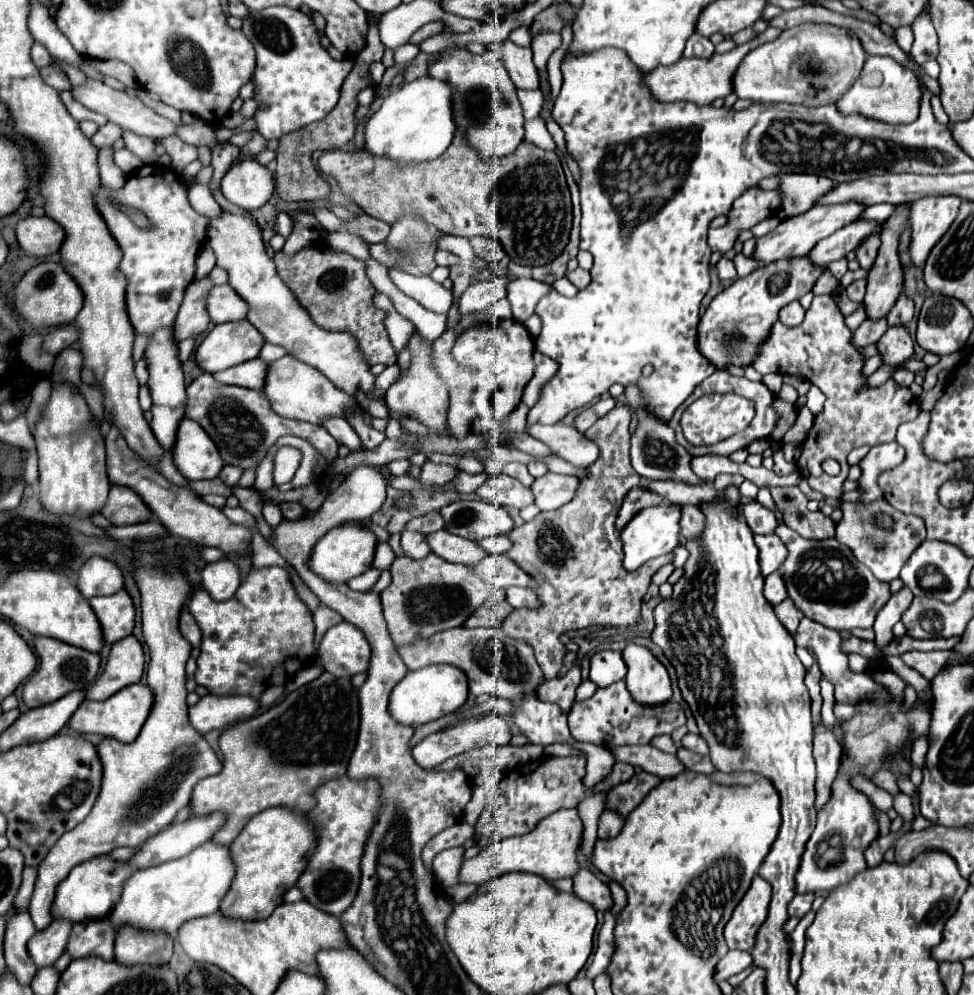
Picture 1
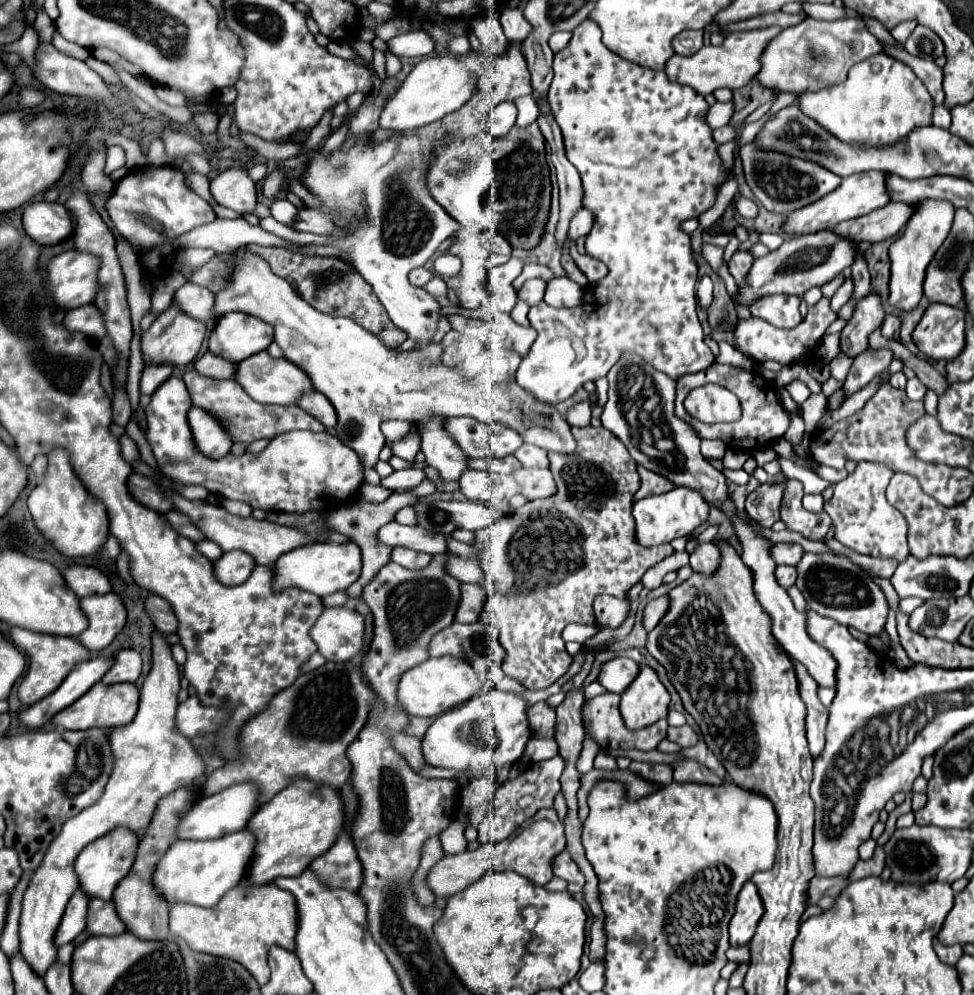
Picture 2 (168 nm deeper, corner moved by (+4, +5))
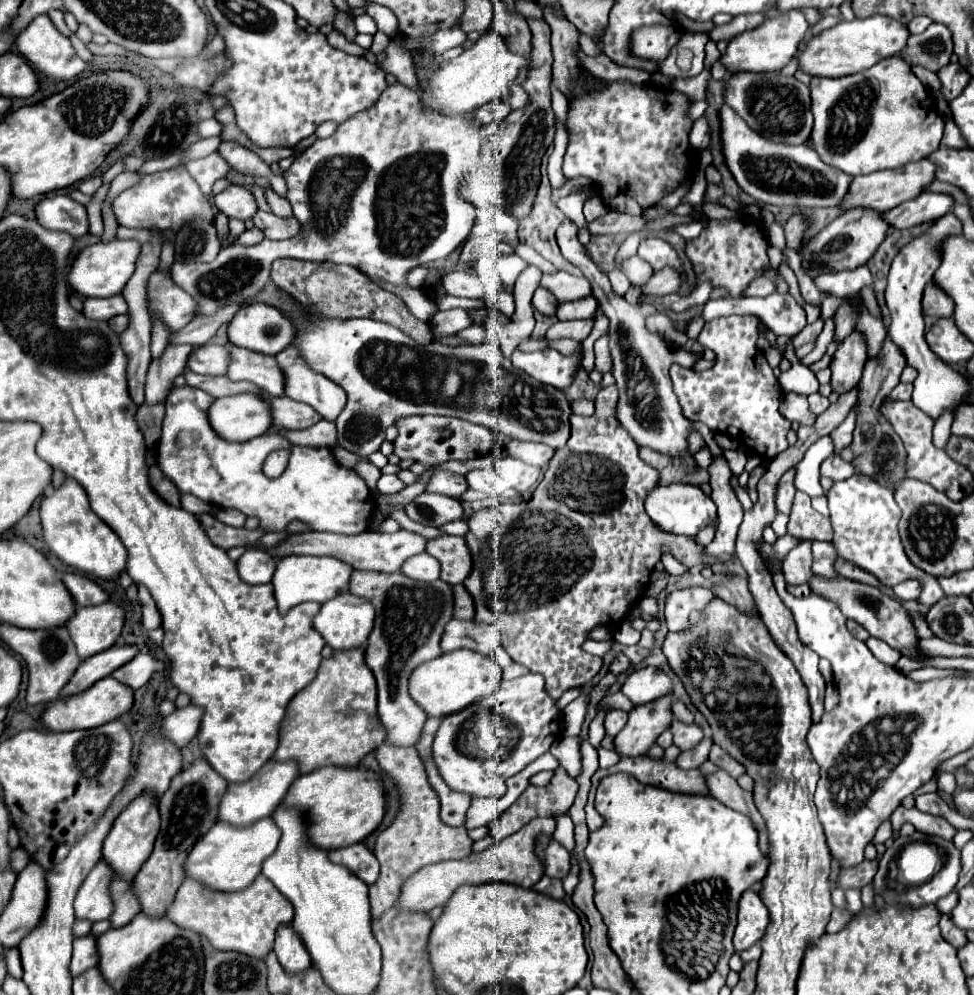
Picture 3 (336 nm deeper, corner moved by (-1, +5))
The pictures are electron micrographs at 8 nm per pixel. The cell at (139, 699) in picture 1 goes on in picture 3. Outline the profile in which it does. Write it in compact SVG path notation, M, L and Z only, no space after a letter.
M108 676L104 680L98 680L86 694L76 694L74 698L60 698L50 702L42 714L42 724L54 732L96 728L100 724L108 724L110 720L118 720L122 714L132 710L132 704L134 704L134 690Z

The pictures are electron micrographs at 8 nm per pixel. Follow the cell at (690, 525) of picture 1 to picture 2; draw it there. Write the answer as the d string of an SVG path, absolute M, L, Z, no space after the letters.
M711 542L699 544L697 550L691 554L691 568L701 574L717 572L719 562L721 562L721 550Z

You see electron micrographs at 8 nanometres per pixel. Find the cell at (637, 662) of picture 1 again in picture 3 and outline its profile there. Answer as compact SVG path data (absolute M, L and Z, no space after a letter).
M672 694L654 702L638 704L628 712L628 724L614 738L616 752L624 756L642 756L654 744L658 734L670 728L672 722Z

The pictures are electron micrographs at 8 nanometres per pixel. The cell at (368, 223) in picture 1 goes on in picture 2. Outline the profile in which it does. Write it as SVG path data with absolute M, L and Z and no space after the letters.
M301 208L297 212L297 218L293 222L293 228L297 232L313 232L313 234L329 234L335 228L337 222L333 222L331 214L321 210L309 210Z

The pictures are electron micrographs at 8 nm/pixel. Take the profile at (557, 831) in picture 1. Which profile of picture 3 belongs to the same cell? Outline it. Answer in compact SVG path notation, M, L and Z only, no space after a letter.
M534 818L530 824L526 824L522 830L512 834L510 838L504 838L502 842L492 844L488 850L480 854L470 854L462 860L448 860L448 862L438 862L424 866L416 874L412 874L404 886L402 886L402 896L398 900L398 906L406 910L418 910L418 912L428 912L434 906L444 906L450 896L454 894L456 888L464 884L484 884L484 882L512 882L524 888L532 888L542 876L544 876L544 862L536 854L536 846L540 836L552 838L556 830L556 820L554 818Z

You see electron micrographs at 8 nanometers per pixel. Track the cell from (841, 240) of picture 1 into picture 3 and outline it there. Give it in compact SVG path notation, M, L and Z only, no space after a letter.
M924 192L918 198L904 202L902 206L896 206L894 210L882 214L882 220L892 228L912 228L916 224L934 222L936 218L950 212L952 206L954 200L948 198L948 194Z

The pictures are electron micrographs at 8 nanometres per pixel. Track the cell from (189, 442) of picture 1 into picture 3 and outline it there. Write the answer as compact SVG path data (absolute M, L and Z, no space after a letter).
M252 394L214 400L208 410L208 420L212 430L226 442L246 442L272 426L266 402Z

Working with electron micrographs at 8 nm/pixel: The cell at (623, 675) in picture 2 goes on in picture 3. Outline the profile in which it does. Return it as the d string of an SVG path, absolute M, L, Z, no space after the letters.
M644 666L630 672L622 686L622 694L626 694L634 704L652 702L668 692L672 692L670 678L654 666Z

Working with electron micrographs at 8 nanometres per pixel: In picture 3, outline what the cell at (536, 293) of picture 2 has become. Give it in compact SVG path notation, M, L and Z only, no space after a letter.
M536 288L532 304L538 312L546 314L546 316L554 316L554 306L556 306L556 298L552 292L548 292L546 288Z

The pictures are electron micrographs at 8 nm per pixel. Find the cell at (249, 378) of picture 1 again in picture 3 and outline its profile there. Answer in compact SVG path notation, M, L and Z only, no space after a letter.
M206 344L196 348L188 358L188 368L196 374L220 376L226 374L230 364L230 346L212 346Z

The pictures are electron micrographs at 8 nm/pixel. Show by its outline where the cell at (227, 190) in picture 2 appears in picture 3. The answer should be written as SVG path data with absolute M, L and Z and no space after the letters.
M230 184L222 194L216 194L214 204L228 218L240 218L240 220L254 218L258 210L254 194L248 188L238 186L238 184Z

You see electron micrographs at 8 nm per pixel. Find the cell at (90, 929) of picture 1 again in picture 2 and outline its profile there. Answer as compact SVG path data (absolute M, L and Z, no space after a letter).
M91 898L87 930L91 936L117 936L125 932L125 924L121 922L121 918L117 918L113 900L105 902L99 898Z

